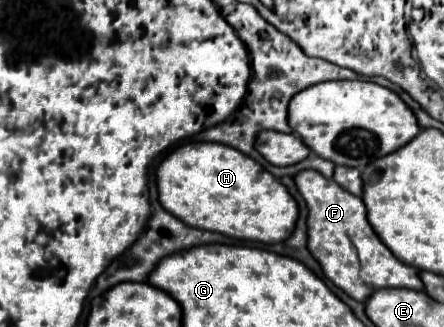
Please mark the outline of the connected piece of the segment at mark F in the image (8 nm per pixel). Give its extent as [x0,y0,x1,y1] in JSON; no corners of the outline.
[294,170,424,302]

